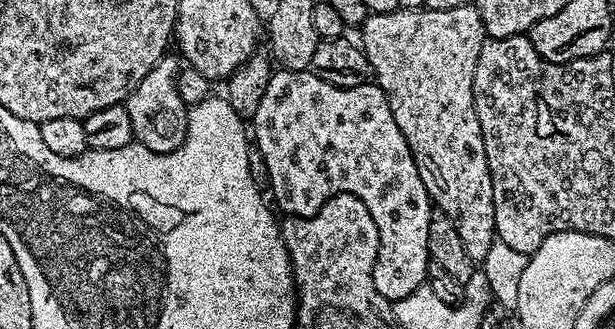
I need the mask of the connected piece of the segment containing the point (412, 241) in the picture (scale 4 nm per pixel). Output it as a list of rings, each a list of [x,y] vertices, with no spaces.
[[[279,68],[272,73],[269,84],[265,84],[265,96],[261,96],[261,104],[257,104],[254,122],[253,142],[261,156],[265,156],[269,191],[275,197],[274,205],[279,205],[284,215],[312,218],[333,196],[357,196],[357,200],[369,208],[369,216],[373,216],[379,233],[379,251],[373,264],[373,284],[377,284],[377,292],[393,303],[428,281],[429,220],[433,203],[417,172],[409,144],[405,136],[401,136],[397,120],[393,120],[389,100],[378,84],[366,81],[360,86],[345,88],[321,80],[321,76],[311,73],[310,69]]]

